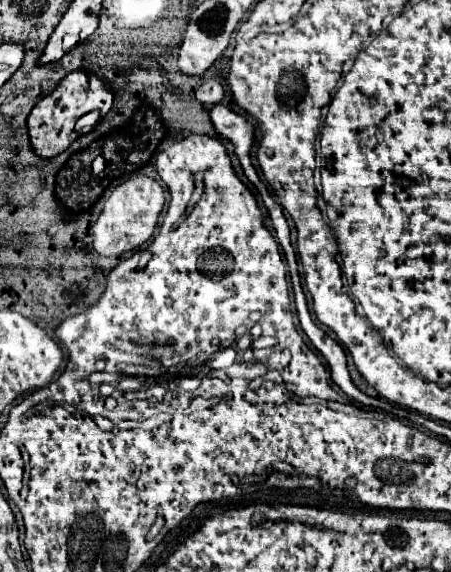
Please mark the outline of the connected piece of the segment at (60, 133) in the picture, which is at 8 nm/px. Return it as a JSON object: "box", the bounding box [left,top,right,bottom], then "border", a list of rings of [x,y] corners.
{"box":[28,71,114,159],"border":[[[72,71],[72,75],[64,77],[58,83],[56,91],[46,95],[38,103],[38,107],[34,107],[34,111],[28,115],[30,147],[42,159],[52,159],[52,157],[60,155],[62,151],[66,151],[72,145],[72,141],[76,137],[80,137],[74,129],[74,123],[90,111],[98,111],[100,117],[104,117],[110,111],[112,103],[114,103],[114,93],[106,81],[96,79],[94,75],[86,75],[84,71]]]}

